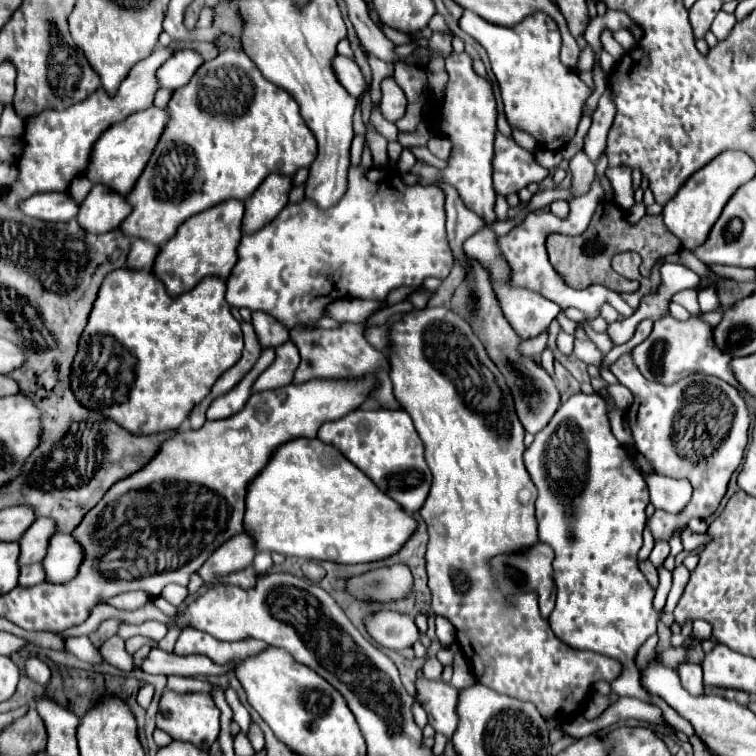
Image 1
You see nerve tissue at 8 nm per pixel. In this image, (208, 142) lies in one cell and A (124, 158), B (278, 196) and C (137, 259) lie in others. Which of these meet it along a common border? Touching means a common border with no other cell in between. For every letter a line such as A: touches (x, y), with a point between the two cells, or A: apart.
A: touches (151, 151)
B: touches (264, 180)
C: touches (146, 241)

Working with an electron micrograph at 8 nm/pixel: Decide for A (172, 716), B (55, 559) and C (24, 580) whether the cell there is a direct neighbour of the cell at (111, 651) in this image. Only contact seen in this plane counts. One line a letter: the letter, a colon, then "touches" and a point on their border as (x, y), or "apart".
A: apart
B: apart
C: apart

